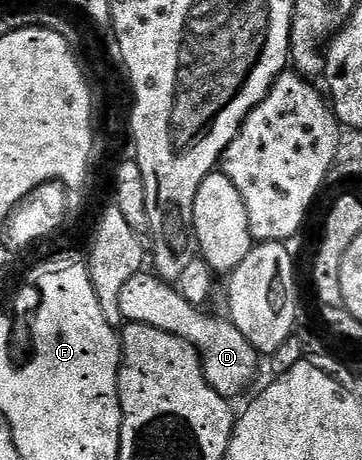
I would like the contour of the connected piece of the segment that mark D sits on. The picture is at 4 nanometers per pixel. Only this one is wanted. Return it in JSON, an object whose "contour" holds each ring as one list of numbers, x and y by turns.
{"contour":[[142,272,125,282,121,290,120,307,124,321,147,324,187,339,202,356,203,370,209,385,226,400,233,400,233,397,252,387,260,353,230,319,203,313,202,309,185,299,176,287,160,280,158,275]]}

